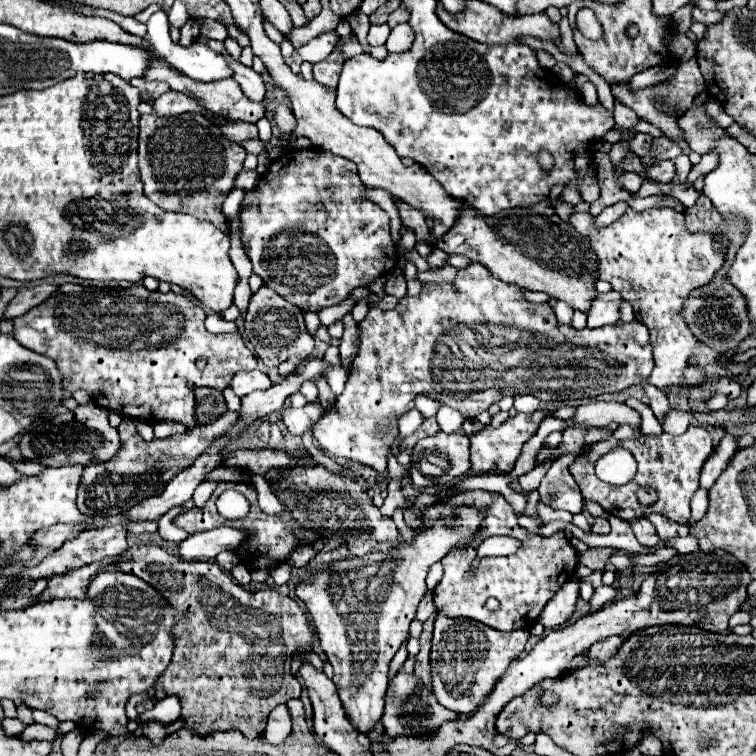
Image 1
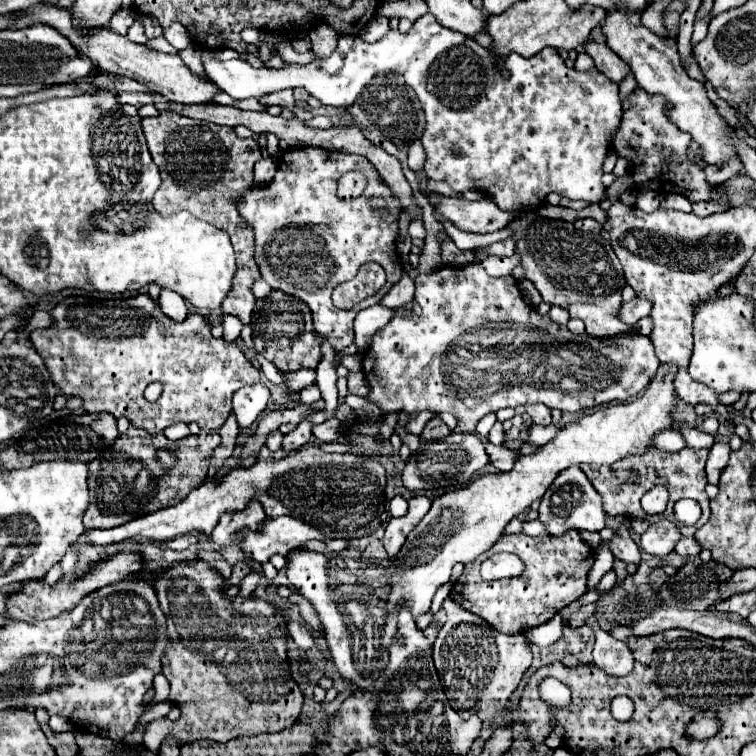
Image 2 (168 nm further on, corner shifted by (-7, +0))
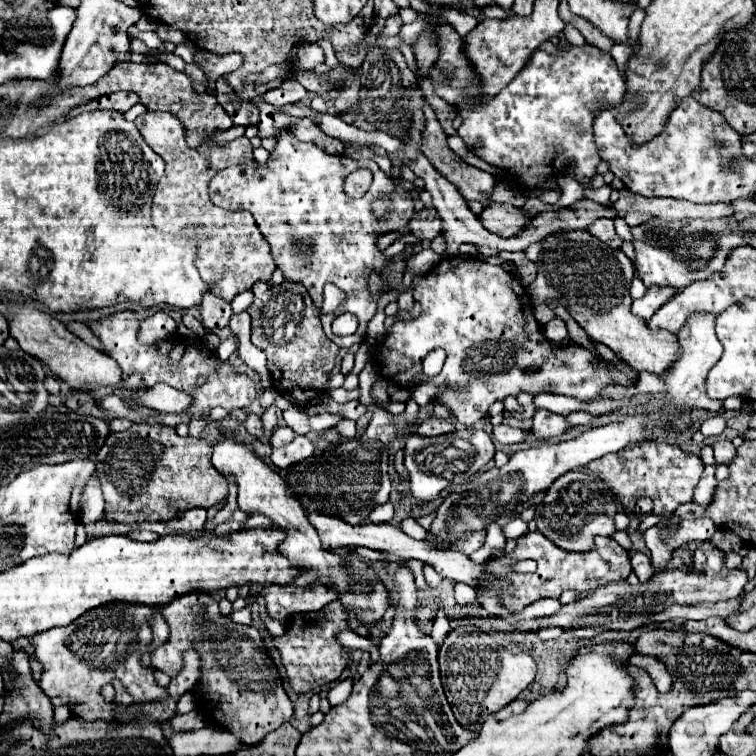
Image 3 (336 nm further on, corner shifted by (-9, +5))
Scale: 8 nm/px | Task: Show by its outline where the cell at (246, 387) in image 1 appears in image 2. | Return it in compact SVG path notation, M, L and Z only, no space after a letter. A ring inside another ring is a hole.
M260 382L240 388L240 392L234 392L234 400L232 400L234 414L242 430L248 430L258 420L258 416L266 410L268 400L270 400L270 390Z

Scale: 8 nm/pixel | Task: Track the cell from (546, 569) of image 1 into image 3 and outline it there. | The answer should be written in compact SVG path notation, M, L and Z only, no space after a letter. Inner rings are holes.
M538 531L536 533L526 533L524 537L520 537L518 547L514 549L514 553L502 555L502 557L496 557L496 559L488 559L486 569L494 575L500 575L500 577L508 579L512 585L516 585L516 591L512 595L506 593L506 591L486 587L488 591L496 593L504 601L504 607L510 609L510 611L522 611L530 603L534 603L538 599L544 599L544 597L558 599L560 593L566 591L566 589L572 589L572 591L578 591L578 593L590 593L598 587L608 585L608 583L624 581L632 573L630 553L624 551L610 537L596 537L596 549L590 551L590 553L566 553L560 547L556 547L552 541L548 541L544 535L540 535ZM522 559L534 559L538 563L536 573L532 573L532 575L516 573L512 569L512 565L516 561L522 561Z

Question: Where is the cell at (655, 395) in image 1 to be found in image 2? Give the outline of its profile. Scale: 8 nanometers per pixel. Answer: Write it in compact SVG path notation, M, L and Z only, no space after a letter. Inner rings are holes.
M674 422L674 428L680 430L680 434L686 440L686 446L690 446L690 448L712 448L712 444L716 442L714 436L698 430L696 426L686 426L686 424Z

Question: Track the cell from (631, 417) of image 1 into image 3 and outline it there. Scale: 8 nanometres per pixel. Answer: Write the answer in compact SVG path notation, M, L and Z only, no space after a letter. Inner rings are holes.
M508 423L496 425L496 427L492 429L492 437L494 437L498 443L502 443L502 445L520 443L520 441L524 441L528 435L530 435L530 433L524 433L524 431L520 431L520 429L514 429L514 427L510 427Z

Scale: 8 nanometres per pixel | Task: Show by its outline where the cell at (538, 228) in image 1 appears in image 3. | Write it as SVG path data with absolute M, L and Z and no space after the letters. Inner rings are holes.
M562 231L560 235L552 233L544 239L544 247L546 247L546 269L538 269L538 277L528 287L532 305L540 305L546 299L556 299L558 303L570 309L570 315L588 333L592 341L604 343L624 363L628 363L638 371L650 371L660 375L660 371L666 371L672 365L672 359L676 359L676 351L680 351L680 343L676 335L668 331L654 333L652 329L648 329L644 319L632 315L630 311L630 305L632 305L630 283L634 279L634 265L622 251L612 251L606 243L602 243L588 231Z

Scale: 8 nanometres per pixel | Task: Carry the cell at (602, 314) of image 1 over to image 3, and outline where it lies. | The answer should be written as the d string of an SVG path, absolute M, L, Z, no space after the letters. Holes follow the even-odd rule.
M650 287L642 299L632 303L632 313L642 319L650 319L668 299L672 299L672 295L676 295L672 287Z

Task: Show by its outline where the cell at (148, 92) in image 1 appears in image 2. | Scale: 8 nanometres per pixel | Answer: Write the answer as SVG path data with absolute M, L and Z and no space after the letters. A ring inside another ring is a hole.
M122 92L118 94L118 102L140 108L144 104L154 104L154 96L156 96L154 92Z

